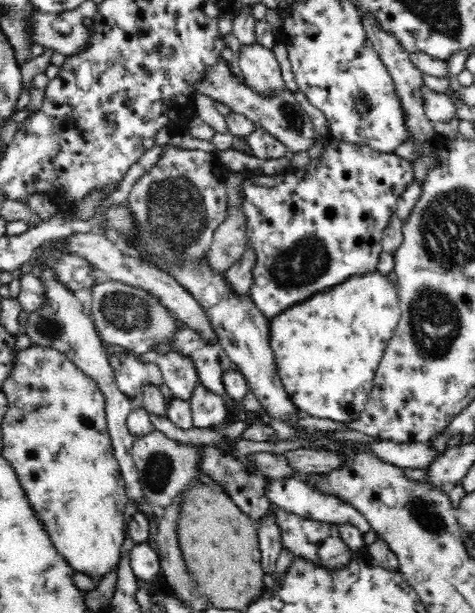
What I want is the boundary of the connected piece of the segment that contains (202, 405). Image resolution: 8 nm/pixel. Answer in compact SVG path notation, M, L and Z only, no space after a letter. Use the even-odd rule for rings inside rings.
M197 383L190 398L193 424L197 428L219 428L229 422L231 413L227 412L221 396L210 393L201 383Z

